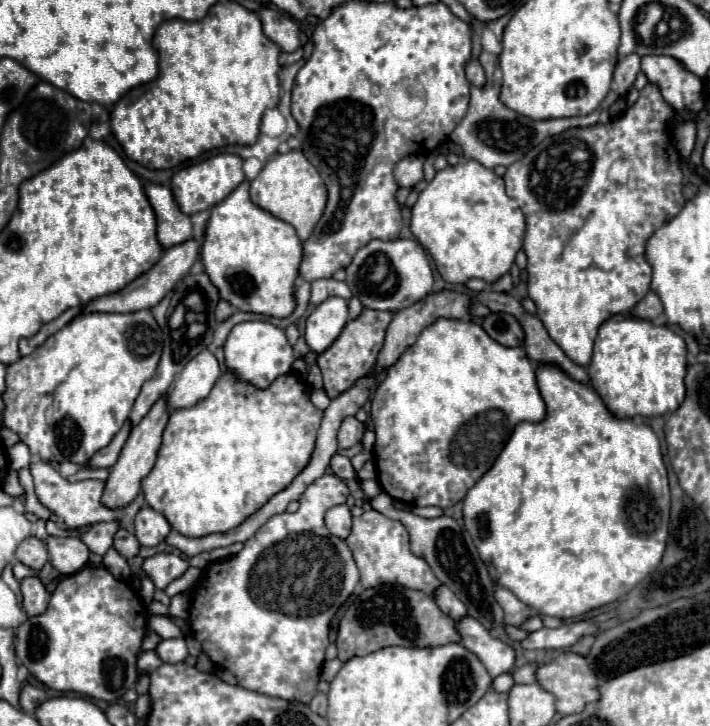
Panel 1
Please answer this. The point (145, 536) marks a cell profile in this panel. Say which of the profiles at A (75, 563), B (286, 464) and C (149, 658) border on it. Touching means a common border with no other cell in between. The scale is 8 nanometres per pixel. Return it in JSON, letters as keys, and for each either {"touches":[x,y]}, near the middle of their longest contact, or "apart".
{"A":"apart","B":{"touches":[162,514]},"C":"apart"}

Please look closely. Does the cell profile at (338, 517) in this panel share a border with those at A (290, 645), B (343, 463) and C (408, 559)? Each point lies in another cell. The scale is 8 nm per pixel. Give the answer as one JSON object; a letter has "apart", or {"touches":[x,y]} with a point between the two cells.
{"A":{"touches":[327,527]},"B":"apart","C":{"touches":[351,528]}}

